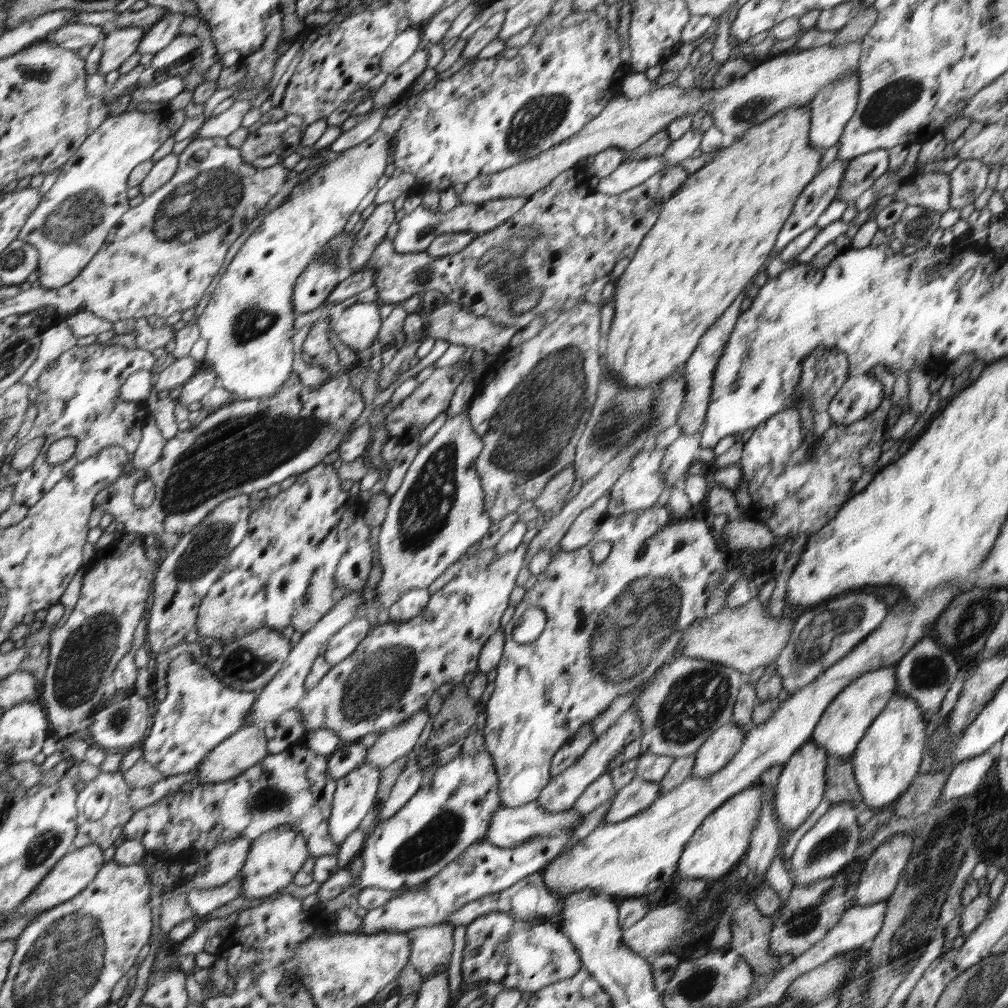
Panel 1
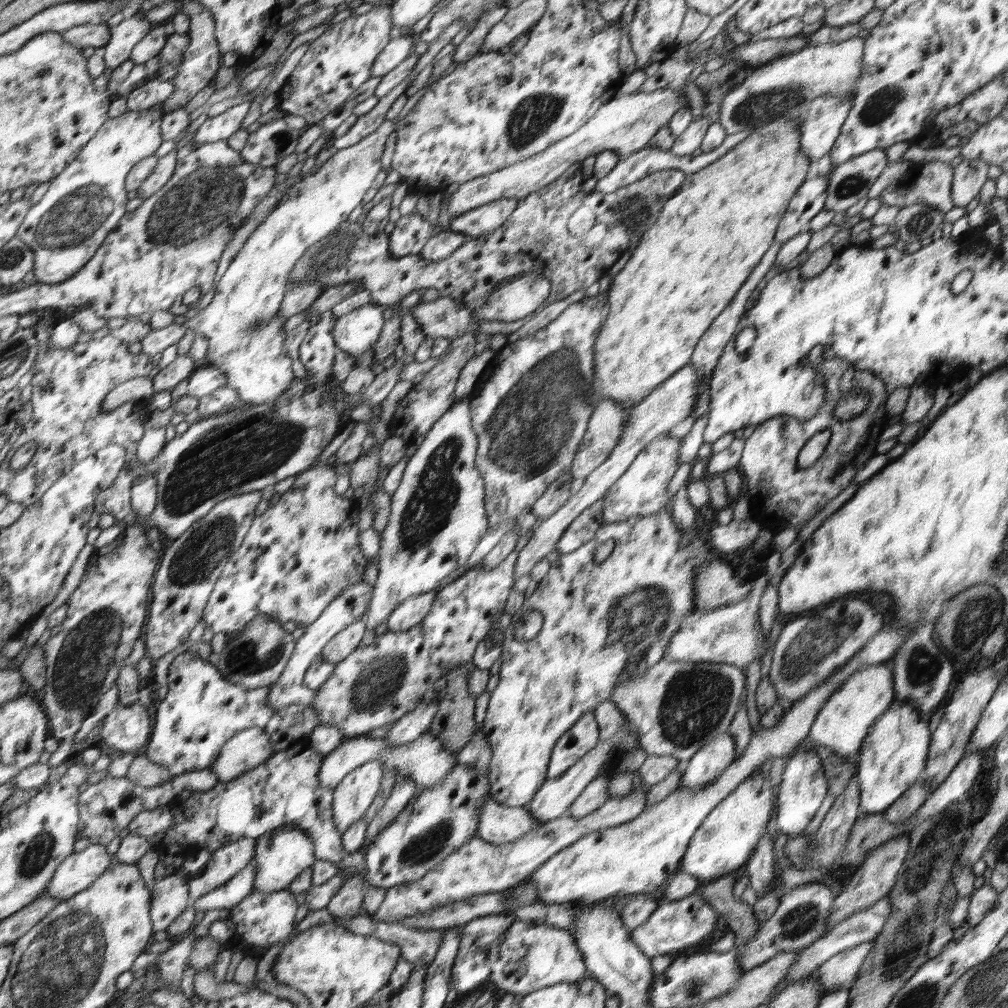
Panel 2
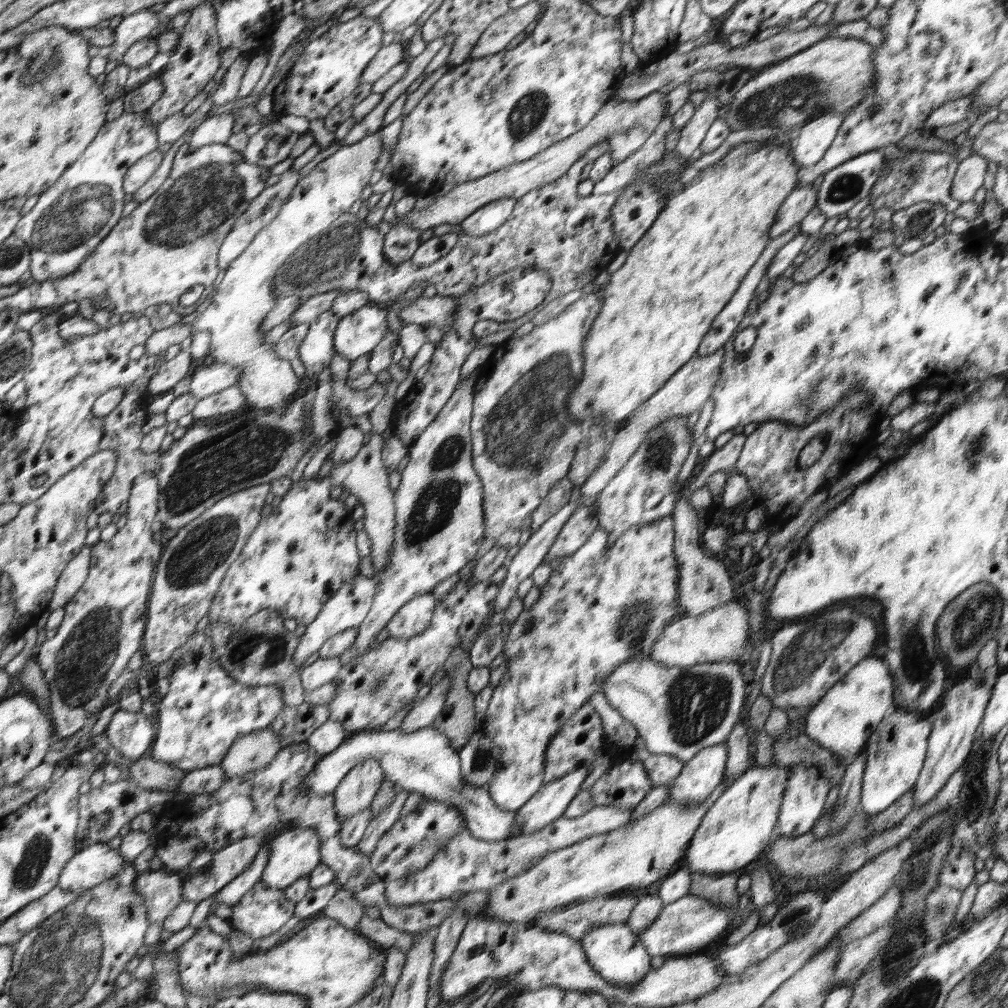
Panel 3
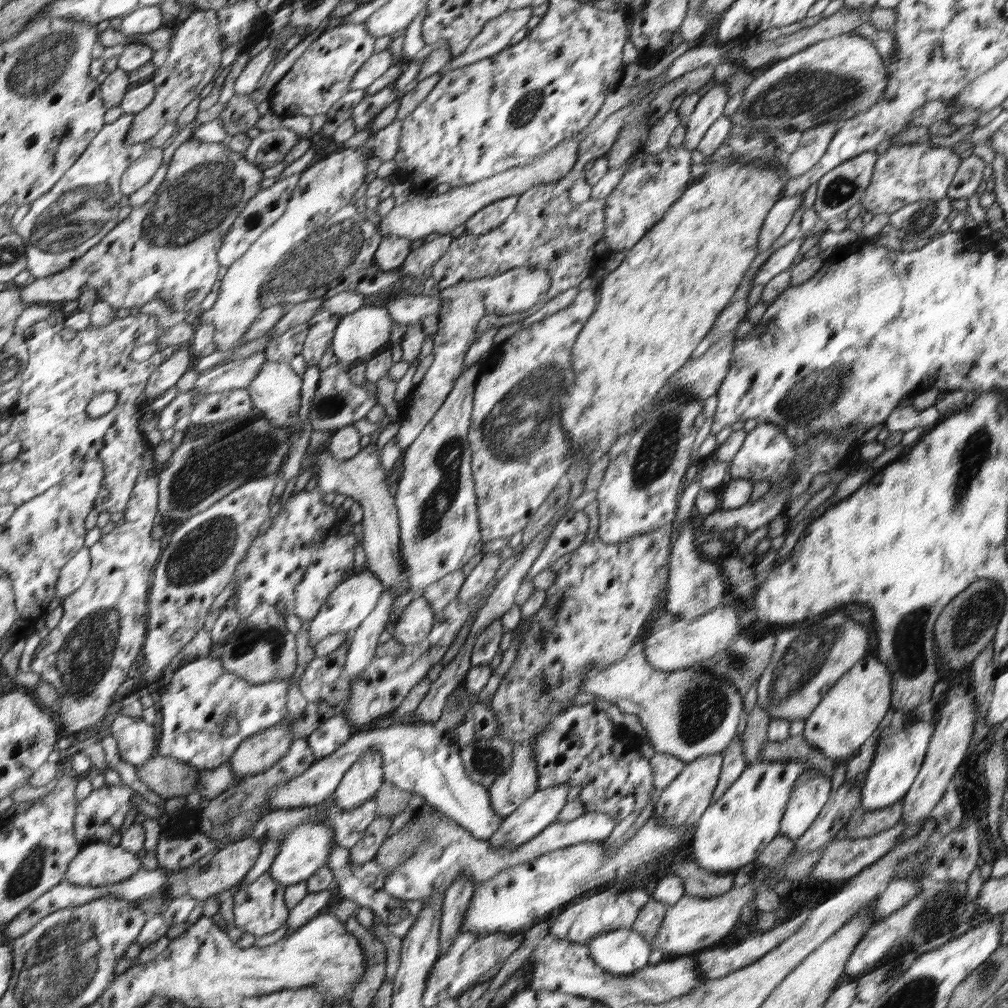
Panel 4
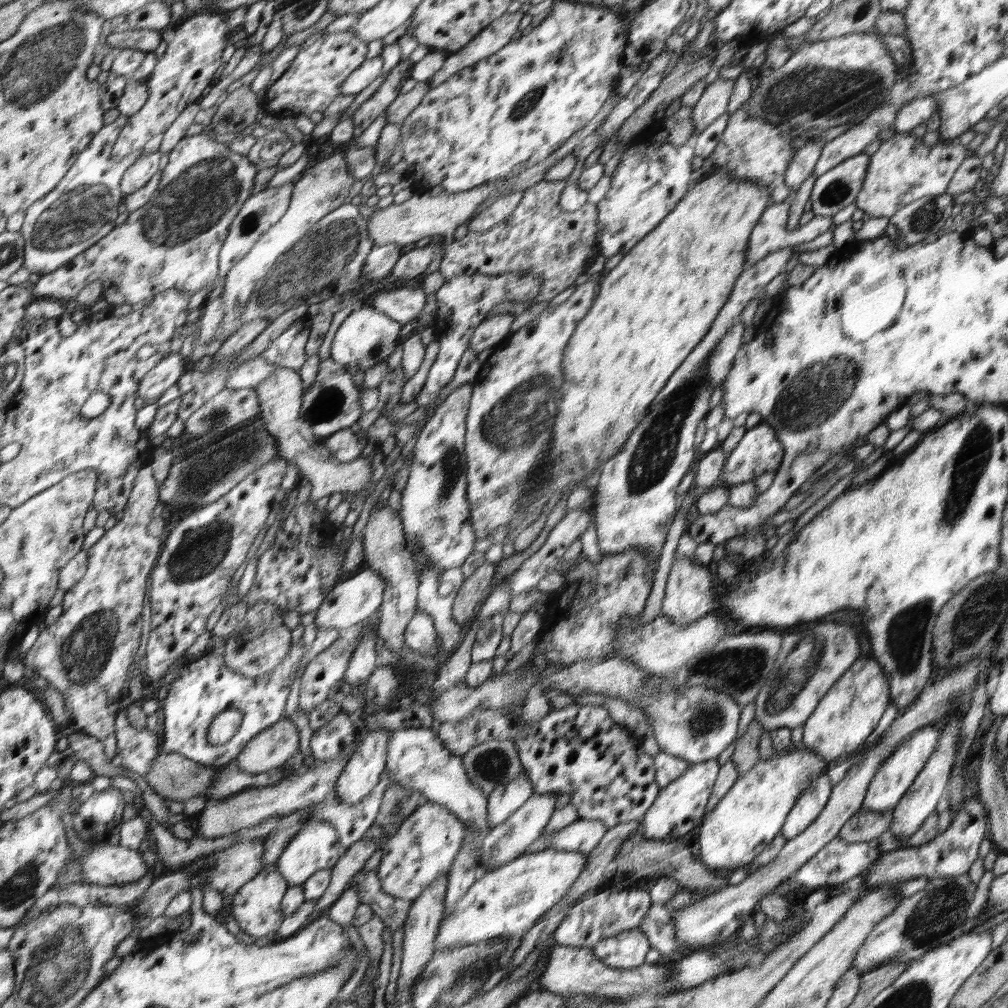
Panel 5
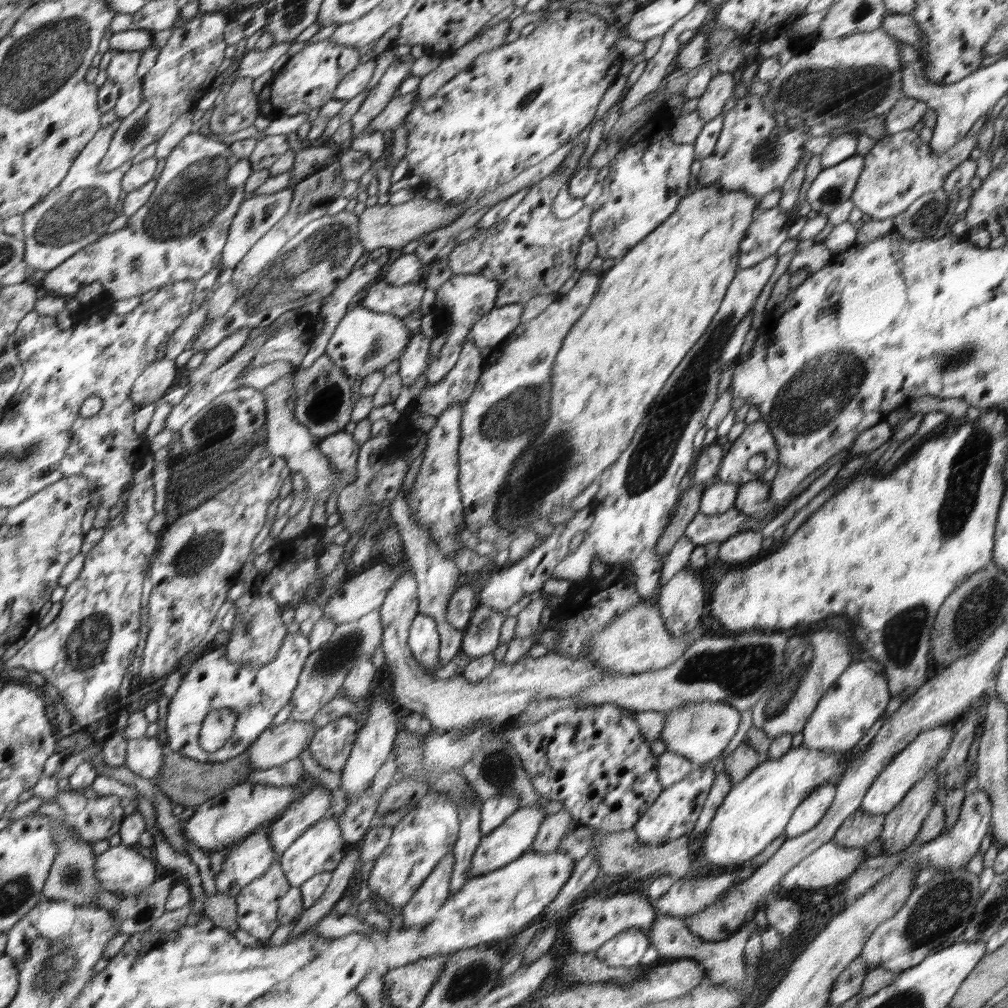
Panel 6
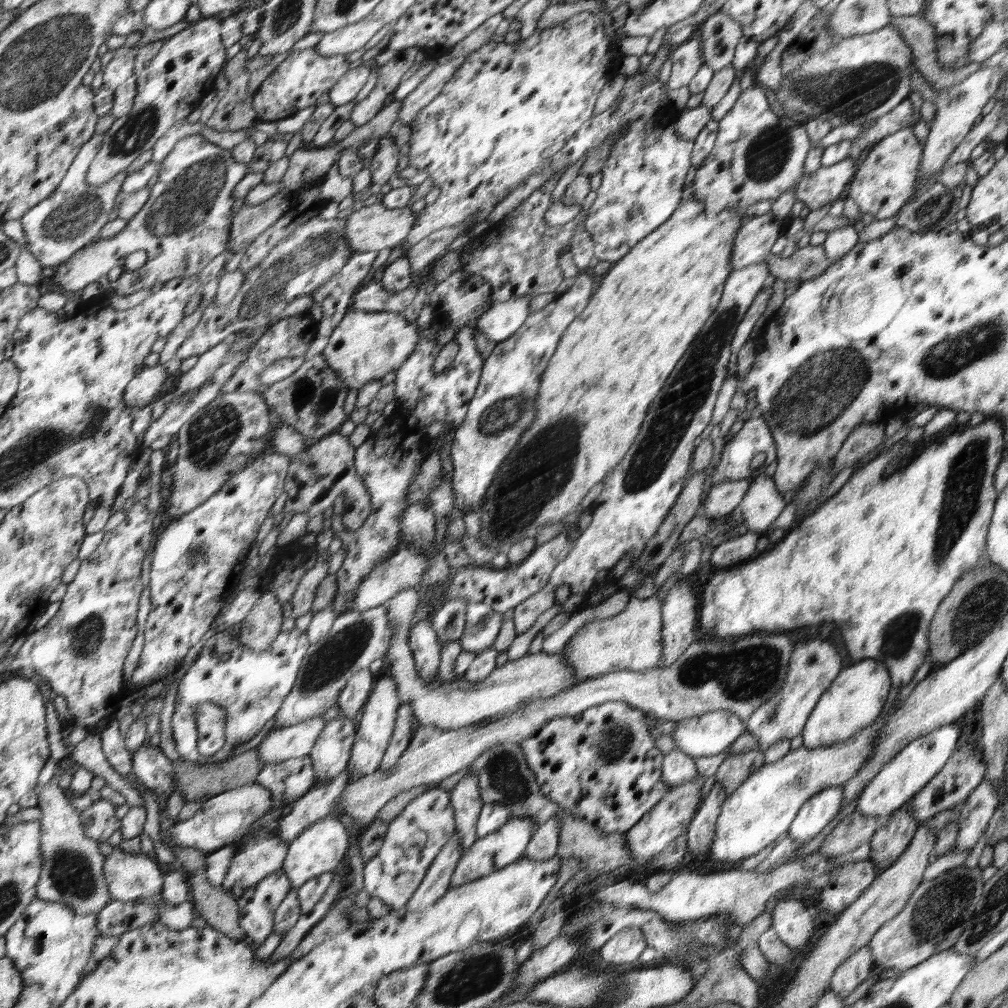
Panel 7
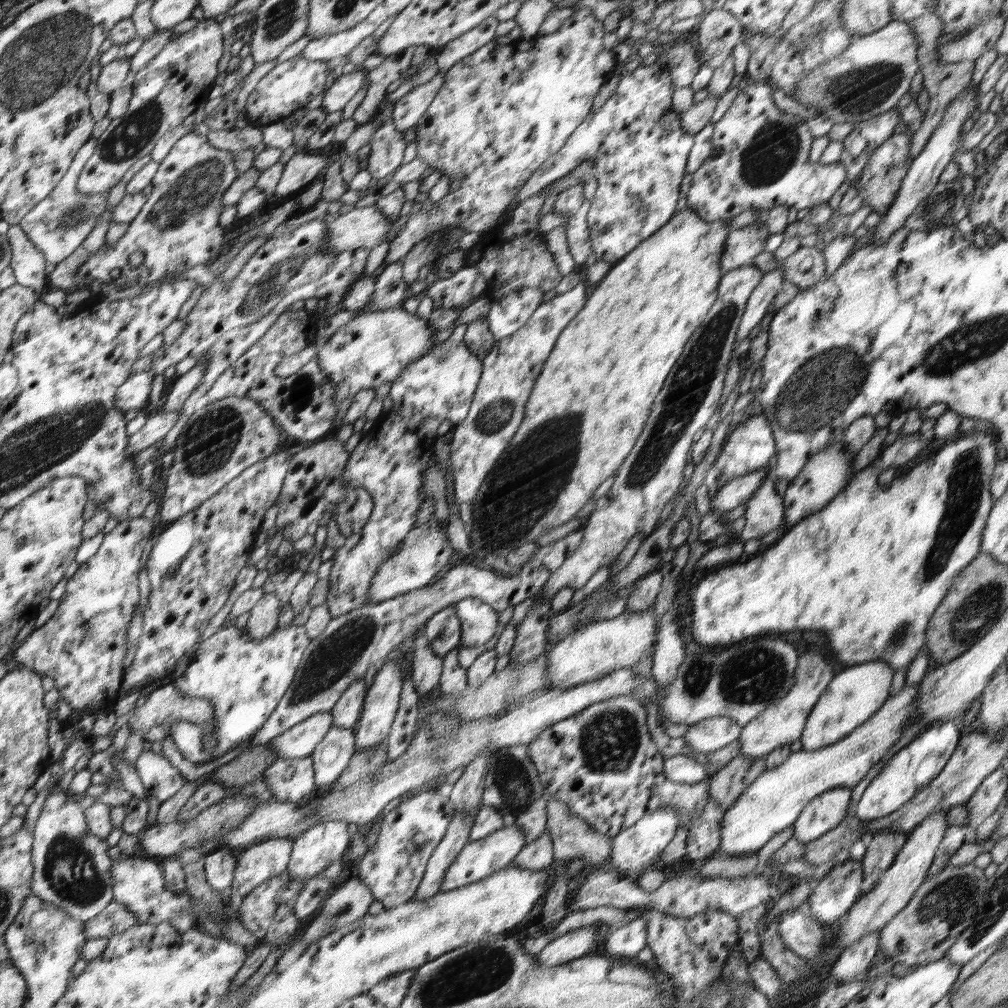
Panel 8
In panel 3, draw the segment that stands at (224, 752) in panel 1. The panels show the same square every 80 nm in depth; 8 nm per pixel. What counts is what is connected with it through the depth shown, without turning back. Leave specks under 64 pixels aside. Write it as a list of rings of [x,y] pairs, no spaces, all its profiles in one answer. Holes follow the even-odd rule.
[[[272,728],[249,732],[241,735],[221,766],[228,779],[234,779],[266,769],[283,747],[281,737]]]

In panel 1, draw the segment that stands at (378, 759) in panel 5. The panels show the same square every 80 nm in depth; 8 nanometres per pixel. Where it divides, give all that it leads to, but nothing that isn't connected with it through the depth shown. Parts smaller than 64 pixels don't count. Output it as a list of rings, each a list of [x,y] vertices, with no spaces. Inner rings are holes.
[[[363,764],[337,781],[329,818],[329,831],[337,845],[359,828],[361,820],[374,806],[378,782],[380,770],[370,764]]]

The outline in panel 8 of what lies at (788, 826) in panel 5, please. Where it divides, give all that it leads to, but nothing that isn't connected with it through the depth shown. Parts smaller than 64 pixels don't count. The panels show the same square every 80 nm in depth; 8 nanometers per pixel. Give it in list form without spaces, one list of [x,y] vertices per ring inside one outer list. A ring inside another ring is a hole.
[[[838,787],[811,800],[793,824],[793,837],[805,843],[820,839],[838,827],[848,817],[851,792],[851,788]]]

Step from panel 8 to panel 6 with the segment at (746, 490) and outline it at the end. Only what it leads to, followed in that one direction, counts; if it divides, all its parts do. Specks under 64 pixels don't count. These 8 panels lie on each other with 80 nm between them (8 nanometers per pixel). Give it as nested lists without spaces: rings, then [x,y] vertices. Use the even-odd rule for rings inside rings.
[[[713,481],[705,487],[699,504],[699,513],[716,515],[733,511],[741,484]]]

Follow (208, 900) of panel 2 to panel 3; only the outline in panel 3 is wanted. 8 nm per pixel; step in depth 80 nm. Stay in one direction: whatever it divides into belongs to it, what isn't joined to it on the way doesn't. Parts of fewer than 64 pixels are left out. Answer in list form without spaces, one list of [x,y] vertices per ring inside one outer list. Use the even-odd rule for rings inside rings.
[[[264,845],[260,848],[260,852],[255,856],[255,859],[250,864],[249,868],[238,875],[238,878],[233,883],[228,884],[226,888],[223,888],[217,895],[215,900],[220,904],[228,904],[234,906],[239,904],[242,895],[245,895],[256,882],[261,880],[262,873],[264,872],[265,864],[269,859],[269,850]]]

